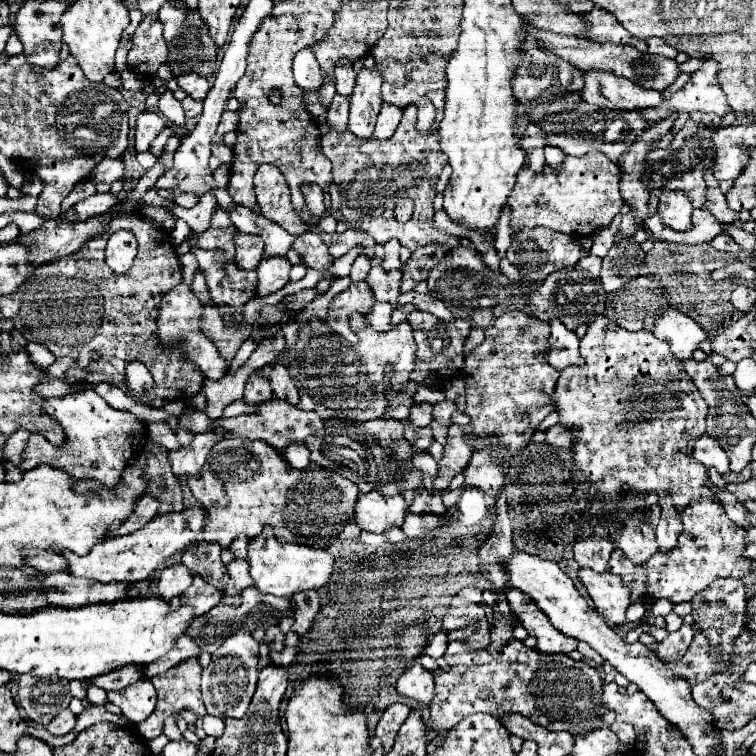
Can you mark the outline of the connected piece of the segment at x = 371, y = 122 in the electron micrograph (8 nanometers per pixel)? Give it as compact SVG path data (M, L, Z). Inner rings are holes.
M363 67L357 73L357 85L351 93L351 111L349 111L349 131L357 137L371 137L375 129L377 115L381 111L381 73L373 67Z

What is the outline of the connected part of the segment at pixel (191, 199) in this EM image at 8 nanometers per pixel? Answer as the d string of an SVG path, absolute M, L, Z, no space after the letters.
M181 193L181 195L176 195L174 197L174 203L186 209L194 207L198 200L199 197L193 193Z

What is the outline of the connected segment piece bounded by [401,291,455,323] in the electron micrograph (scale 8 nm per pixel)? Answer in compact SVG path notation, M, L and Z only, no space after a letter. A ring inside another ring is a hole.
M409 291L409 293L403 293L403 295L401 295L401 305L405 305L405 303L411 303L411 305L415 305L415 307L421 309L421 311L433 313L437 319L443 319L445 323L453 323L453 321L455 321L455 317L453 317L451 311L443 305L443 301L441 301L441 299L435 299L435 297L431 297L431 295L419 295L419 293L415 293L415 291Z

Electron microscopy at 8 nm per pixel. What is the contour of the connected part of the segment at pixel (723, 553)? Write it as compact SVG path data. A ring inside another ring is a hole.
M697 499L685 507L681 513L683 519L683 531L679 535L677 547L669 553L657 553L653 559L643 563L641 567L629 567L629 559L615 549L611 559L609 559L609 571L617 575L625 575L623 583L631 587L643 587L647 583L645 593L653 595L653 599L669 599L671 603L681 603L681 601L691 601L699 591L703 591L709 583L721 577L737 577L743 579L751 571L751 559L743 555L745 551L745 529L735 525L723 511L719 499ZM663 565L667 571L663 571Z

